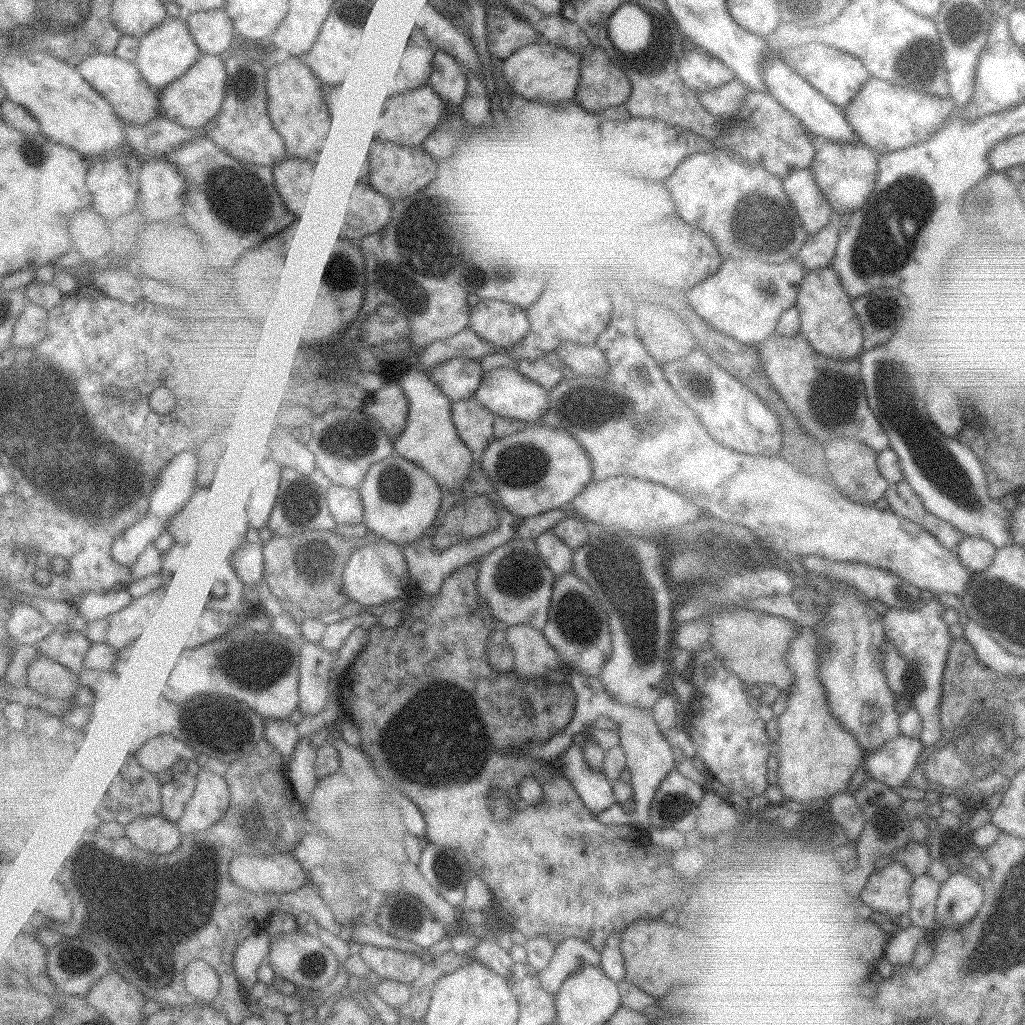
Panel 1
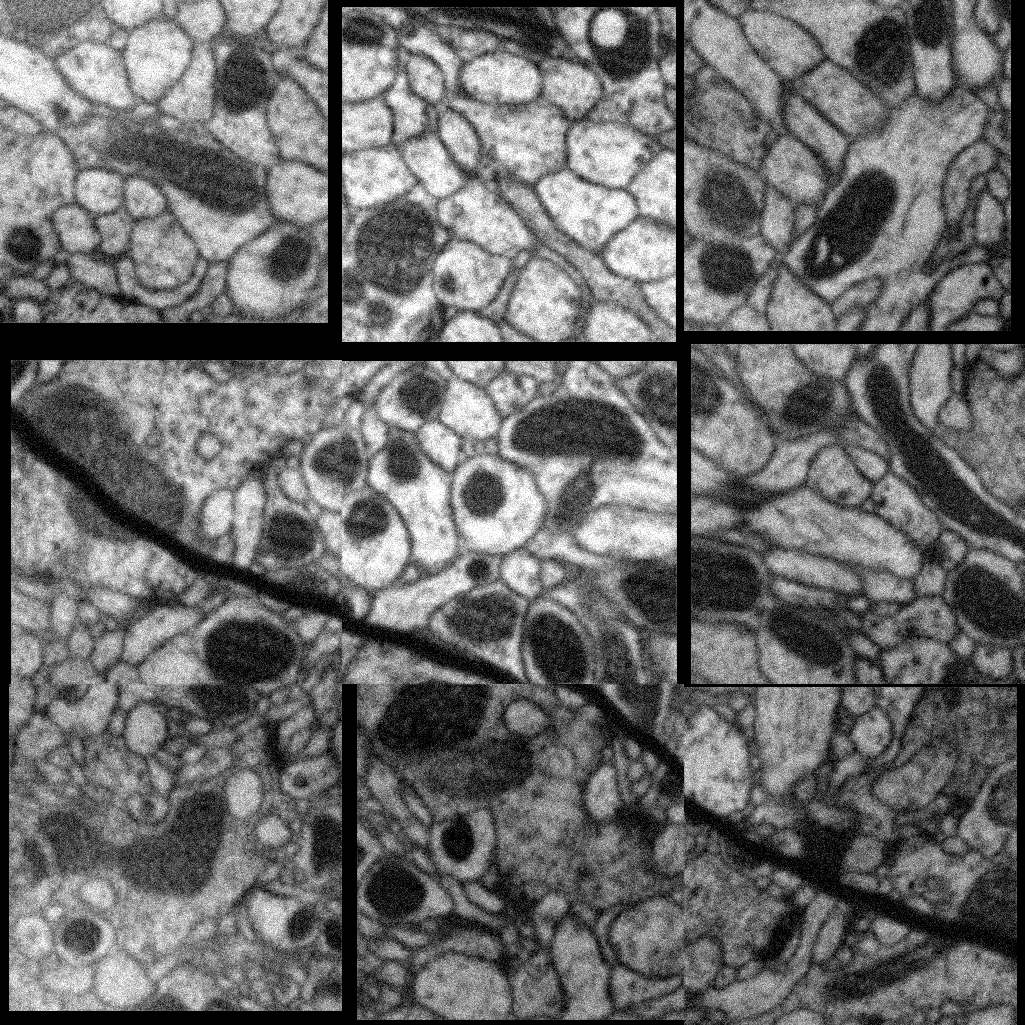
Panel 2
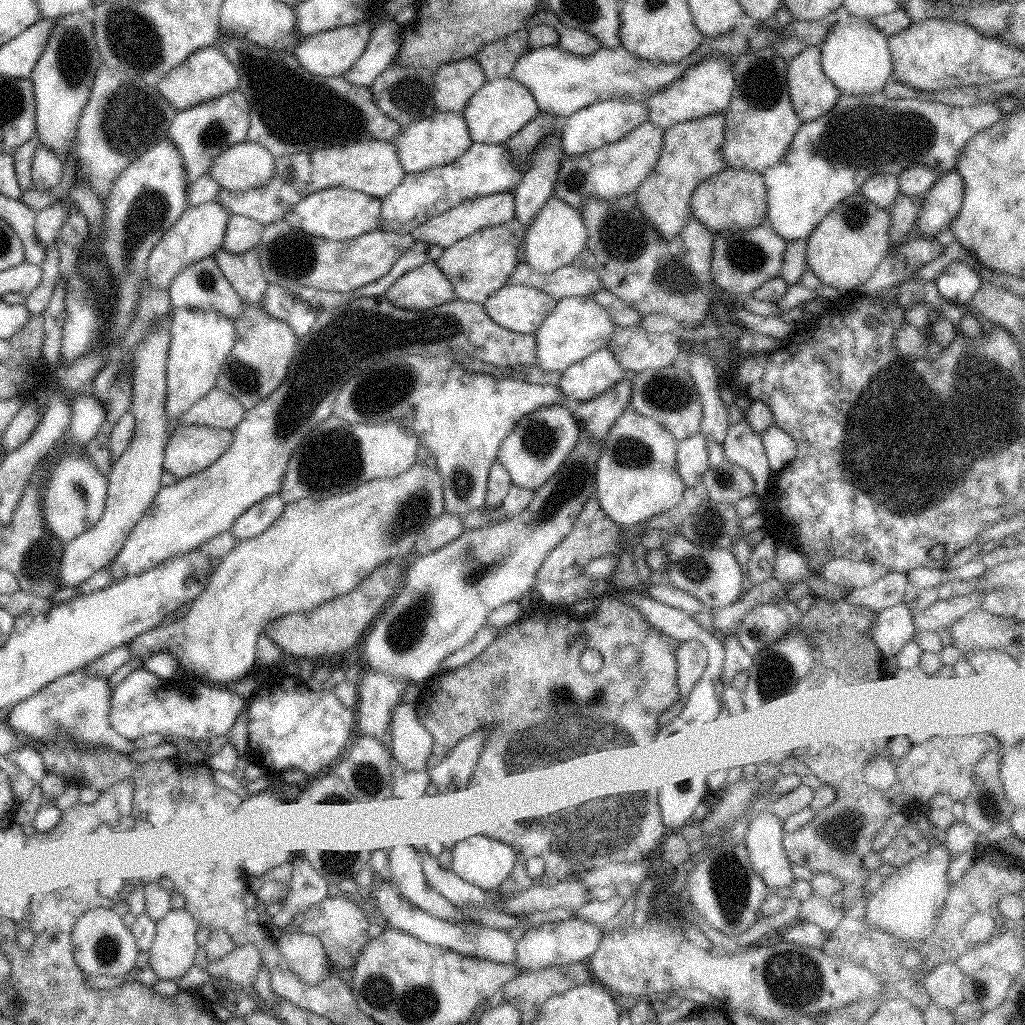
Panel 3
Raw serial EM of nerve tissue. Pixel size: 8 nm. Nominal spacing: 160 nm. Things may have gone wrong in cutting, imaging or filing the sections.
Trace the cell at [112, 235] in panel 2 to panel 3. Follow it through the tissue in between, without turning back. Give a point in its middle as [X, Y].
[902, 213]

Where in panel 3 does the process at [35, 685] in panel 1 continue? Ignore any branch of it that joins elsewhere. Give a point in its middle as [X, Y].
[978, 630]

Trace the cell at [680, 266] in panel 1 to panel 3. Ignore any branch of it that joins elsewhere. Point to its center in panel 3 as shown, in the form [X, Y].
[337, 214]

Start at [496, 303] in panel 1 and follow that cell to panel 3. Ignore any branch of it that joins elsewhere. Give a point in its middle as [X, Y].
[518, 309]

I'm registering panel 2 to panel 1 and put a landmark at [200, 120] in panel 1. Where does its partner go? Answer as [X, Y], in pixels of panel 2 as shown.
[195, 116]

